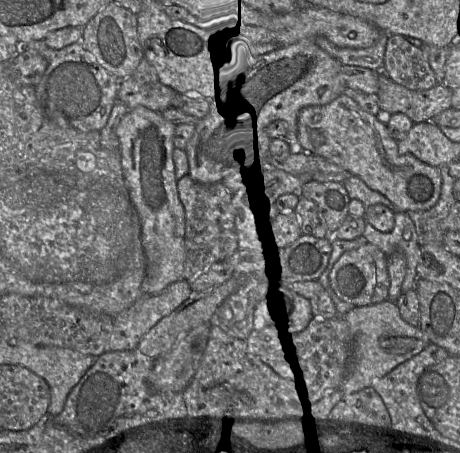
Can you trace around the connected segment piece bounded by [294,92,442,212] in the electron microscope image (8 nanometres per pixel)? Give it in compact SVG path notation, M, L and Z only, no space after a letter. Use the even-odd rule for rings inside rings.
M344 92L329 104L308 106L299 111L294 145L298 150L321 156L360 178L370 189L385 196L395 211L429 210L440 196L440 172L437 167L411 154L399 155L398 141L391 137L385 118L364 111Z

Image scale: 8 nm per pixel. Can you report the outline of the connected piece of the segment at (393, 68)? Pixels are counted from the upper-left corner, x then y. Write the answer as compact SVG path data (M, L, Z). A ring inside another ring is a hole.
M388 35L383 72L410 90L427 90L438 82L429 63L429 47L422 49L402 35Z

